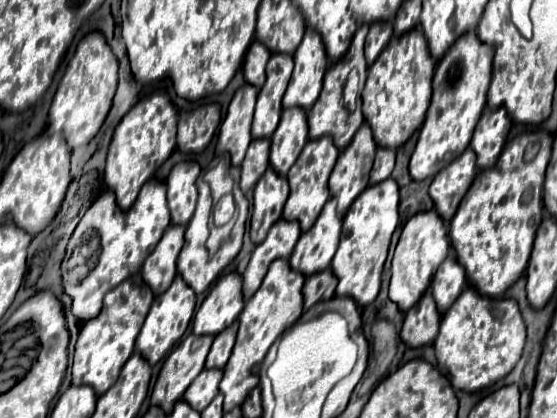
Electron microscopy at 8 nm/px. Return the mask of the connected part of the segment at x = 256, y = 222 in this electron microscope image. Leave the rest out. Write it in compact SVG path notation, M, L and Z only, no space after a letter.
M268 168L254 188L254 210L250 218L250 238L260 244L270 226L282 218L282 208L288 198L288 180Z

